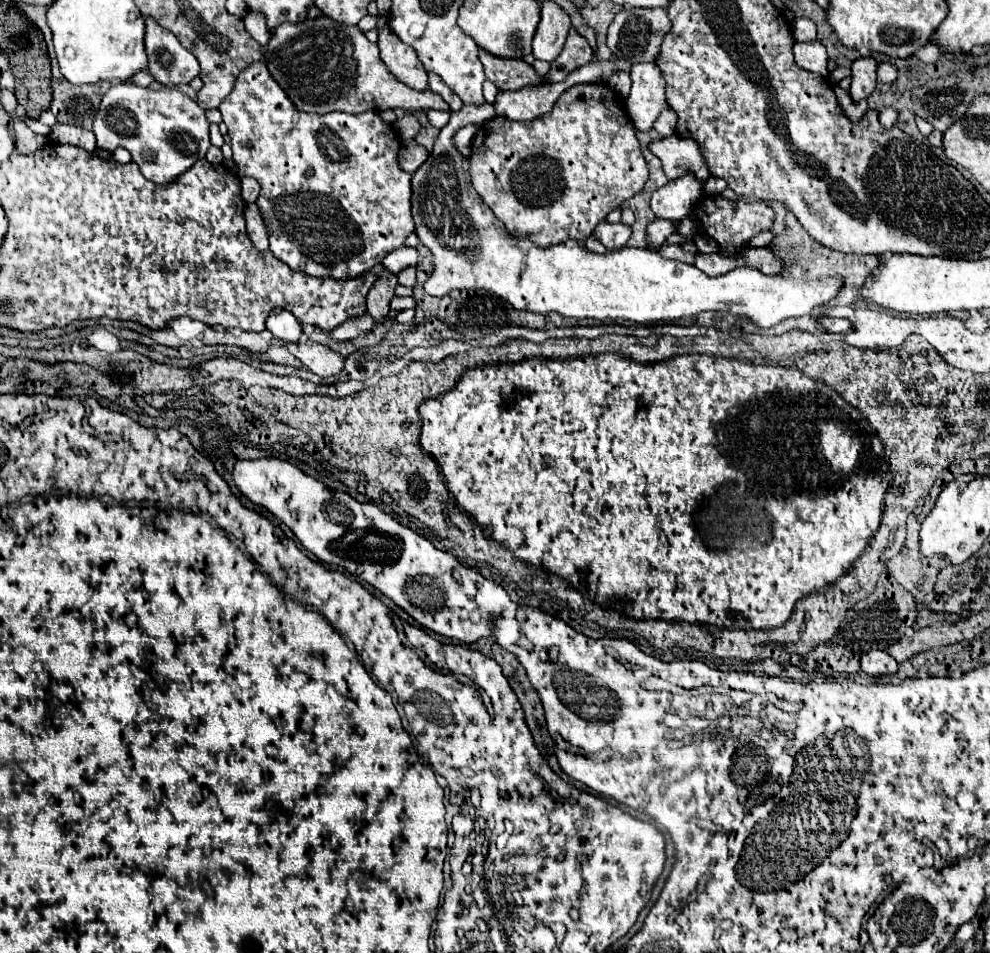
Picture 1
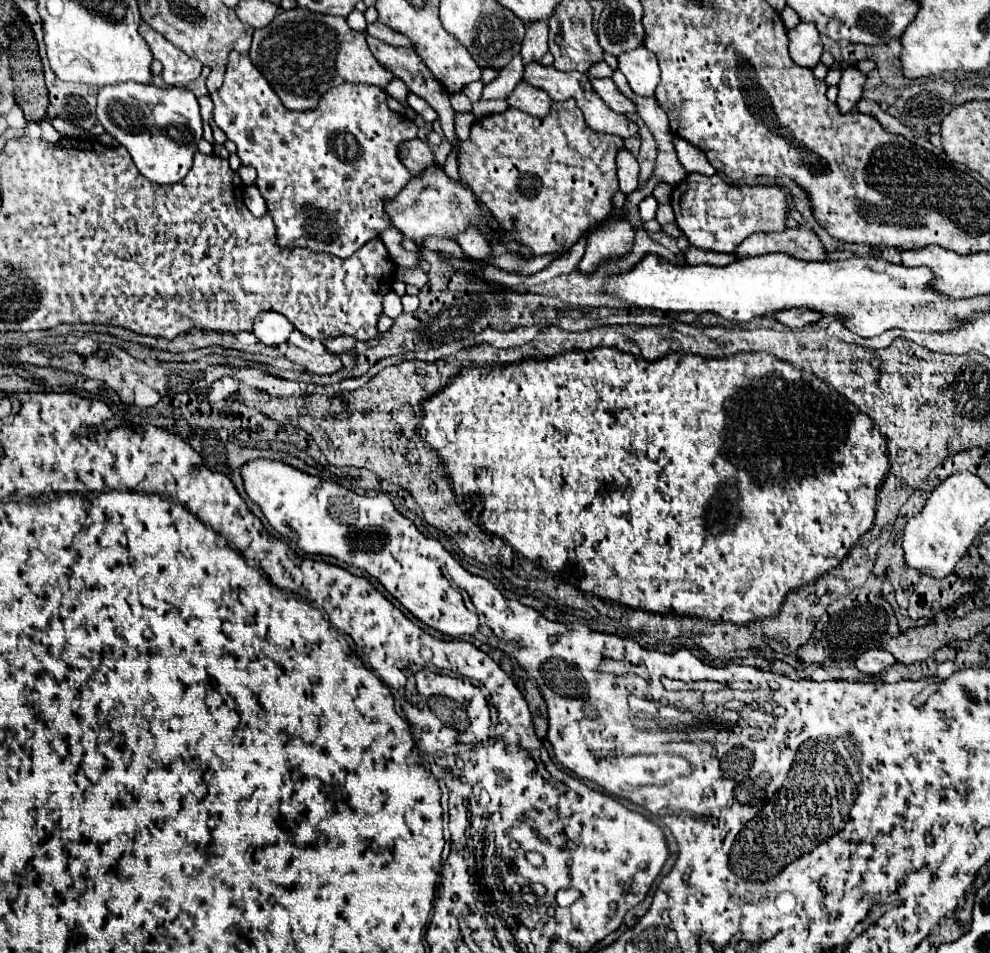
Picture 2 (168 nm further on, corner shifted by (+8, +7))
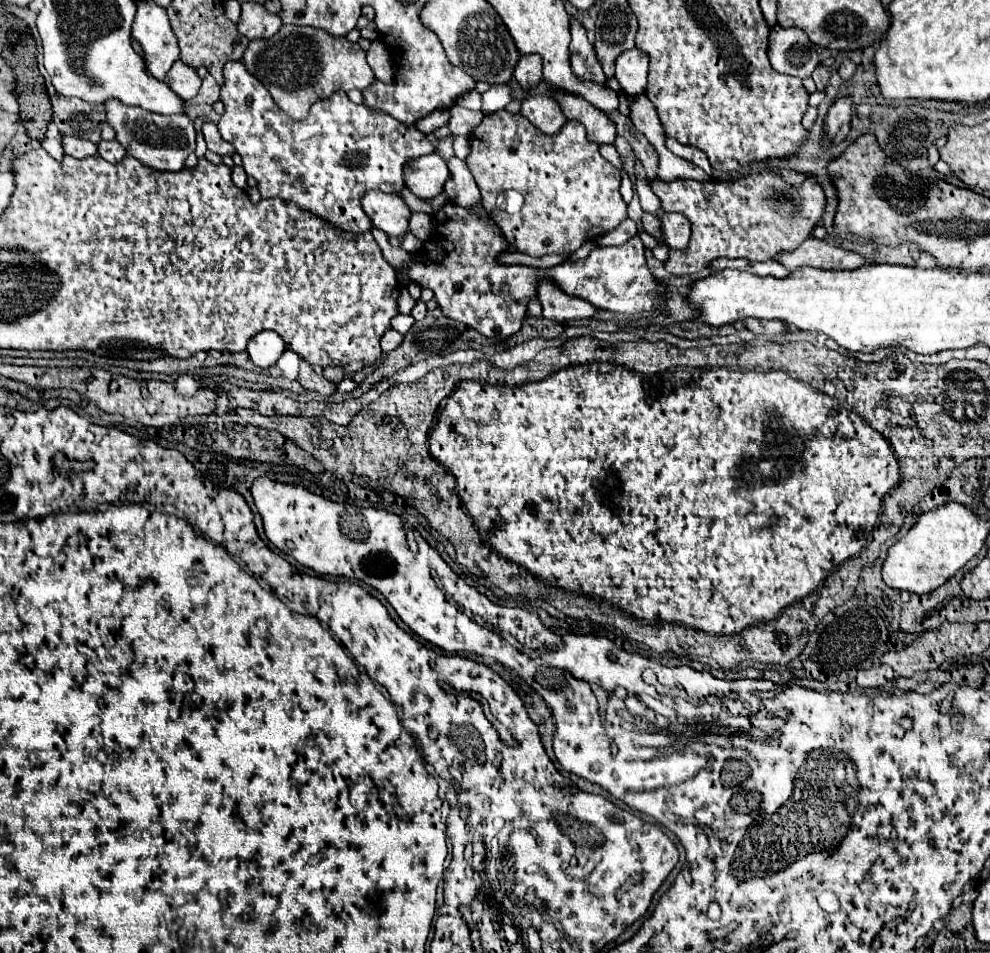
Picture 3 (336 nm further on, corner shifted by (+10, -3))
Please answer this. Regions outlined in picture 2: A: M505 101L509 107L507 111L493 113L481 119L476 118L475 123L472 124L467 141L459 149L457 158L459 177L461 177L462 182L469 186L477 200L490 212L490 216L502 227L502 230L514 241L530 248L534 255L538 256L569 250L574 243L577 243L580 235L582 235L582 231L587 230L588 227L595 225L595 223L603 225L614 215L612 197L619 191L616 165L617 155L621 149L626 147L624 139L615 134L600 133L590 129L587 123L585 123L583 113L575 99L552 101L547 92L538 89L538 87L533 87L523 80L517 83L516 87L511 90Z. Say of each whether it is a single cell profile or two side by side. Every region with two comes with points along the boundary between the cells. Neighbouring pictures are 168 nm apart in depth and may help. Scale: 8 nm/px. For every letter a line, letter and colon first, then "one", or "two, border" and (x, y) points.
A: two, border (552, 101), (547, 114), (542, 116), (534, 116), (514, 107), (509, 108)

